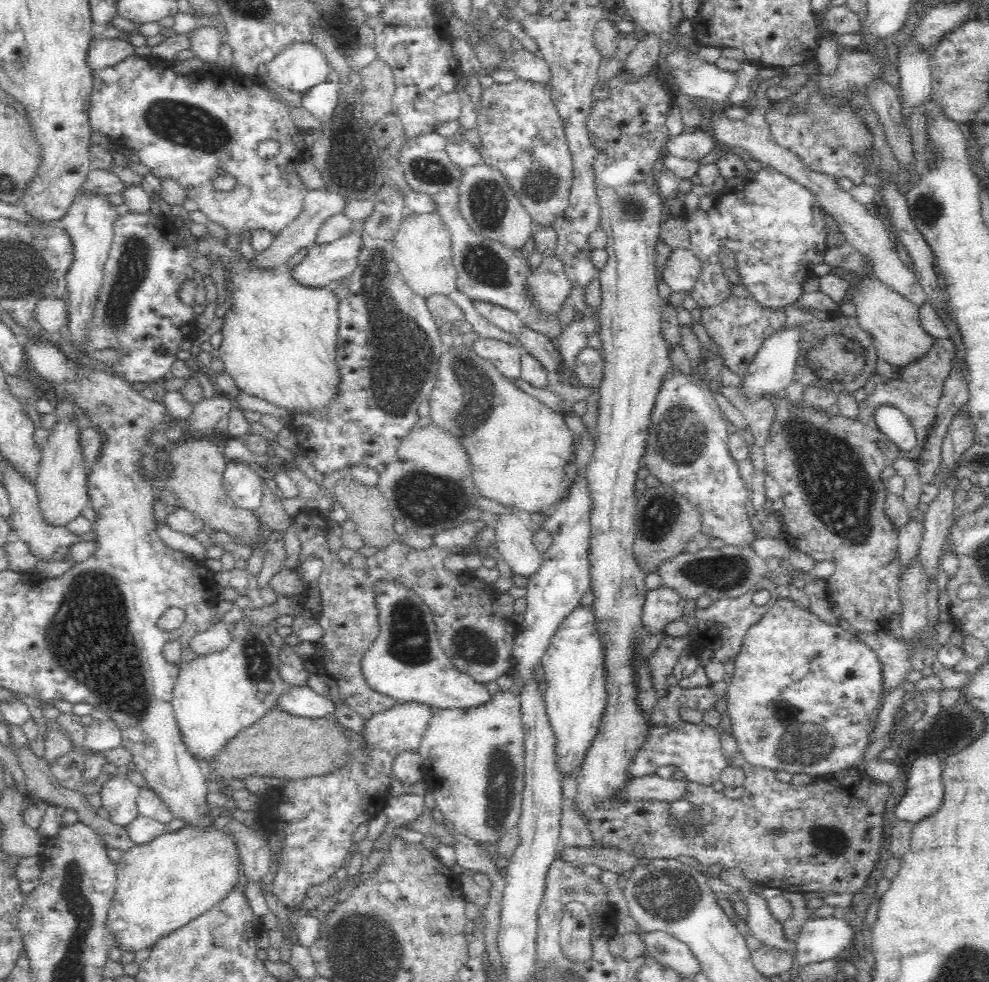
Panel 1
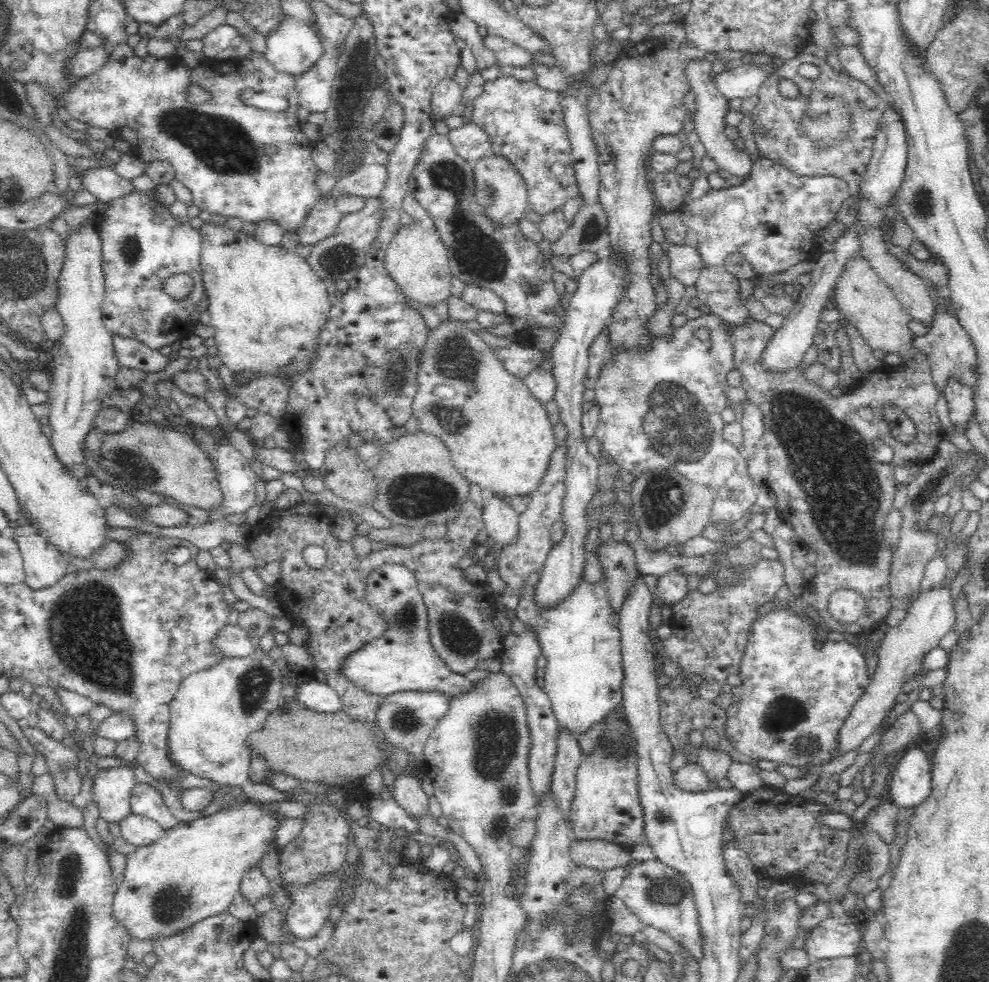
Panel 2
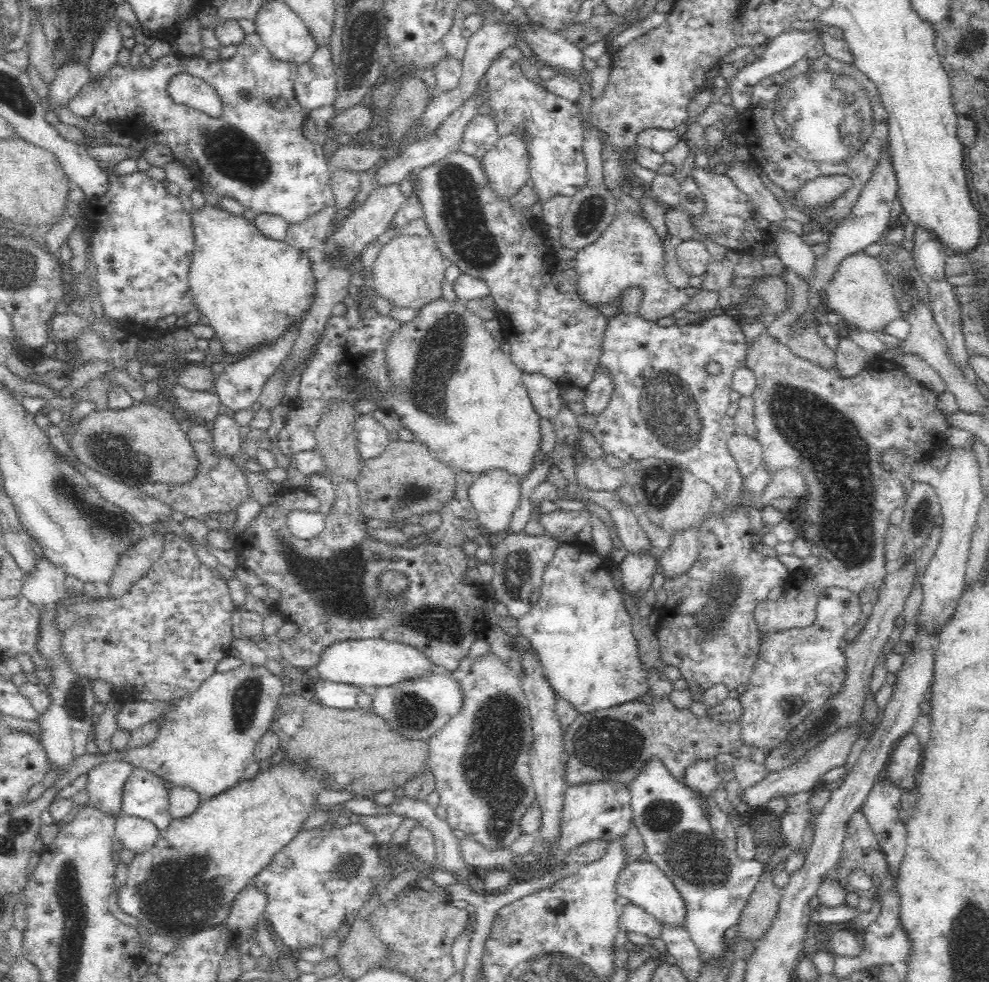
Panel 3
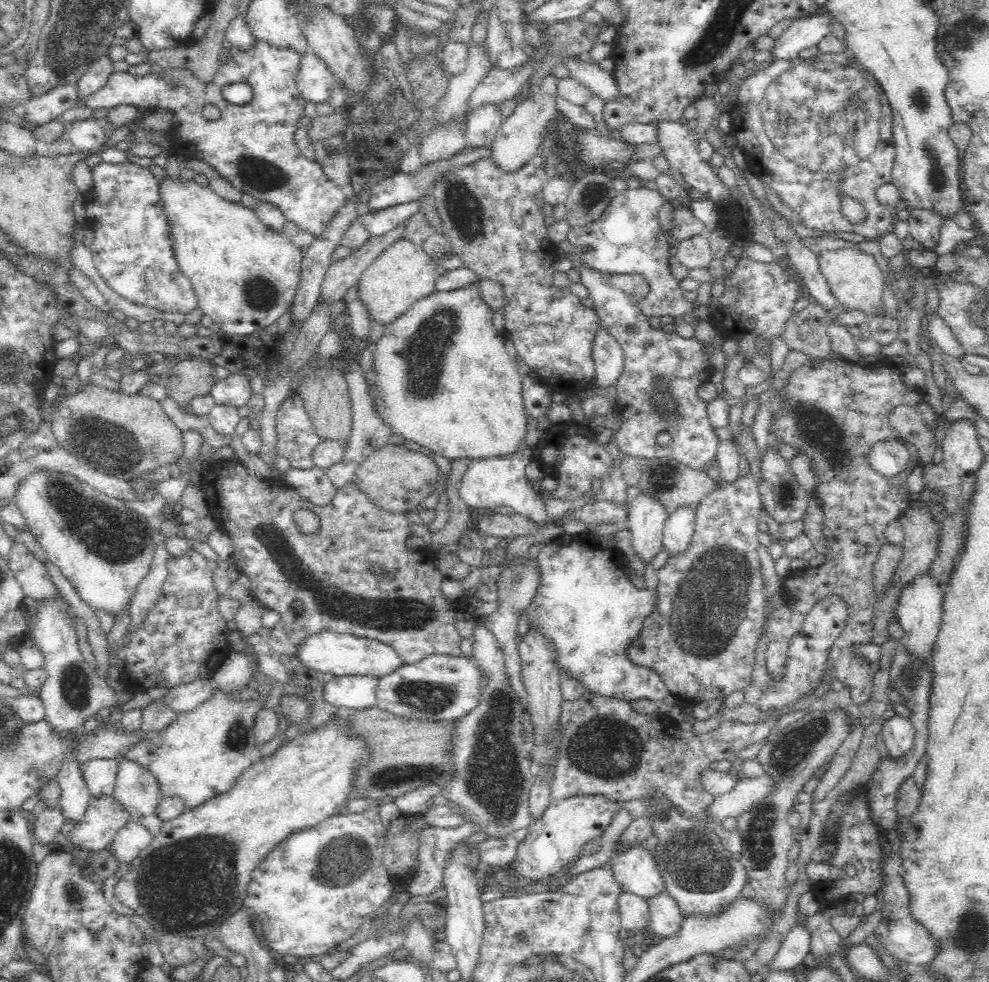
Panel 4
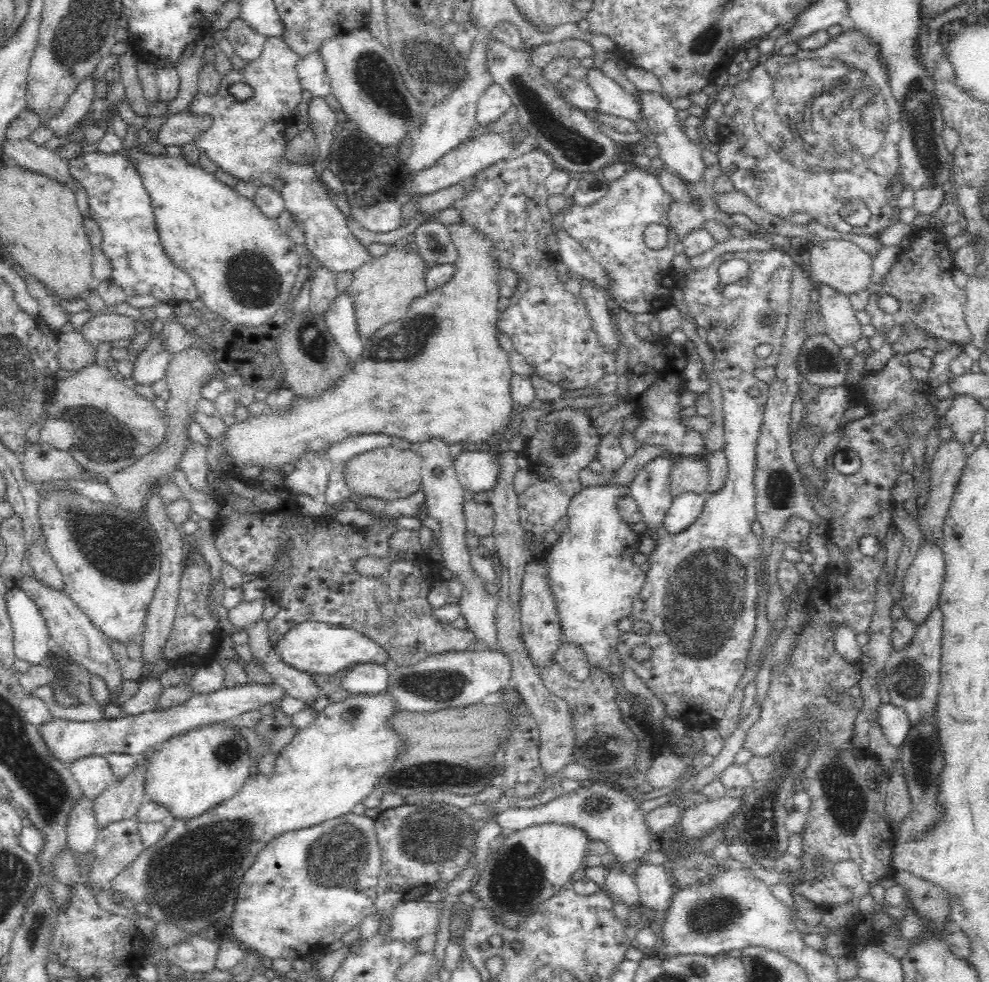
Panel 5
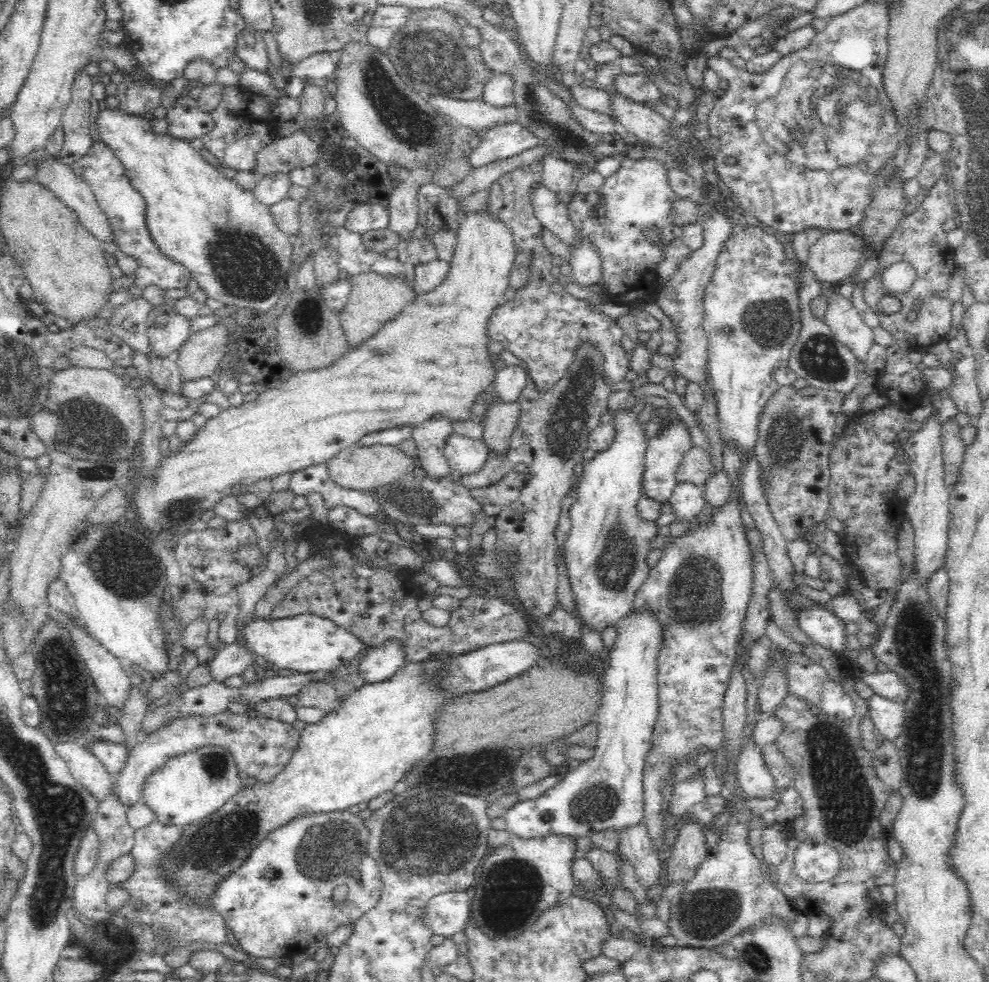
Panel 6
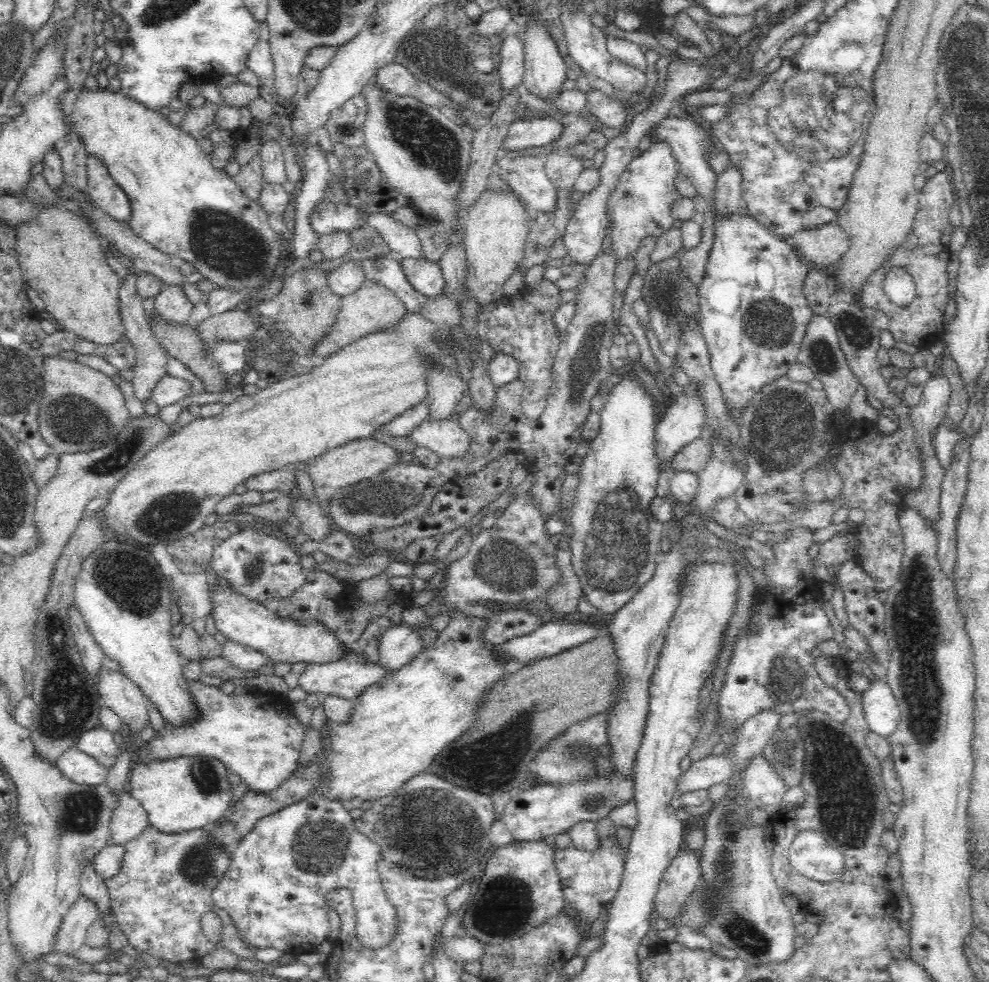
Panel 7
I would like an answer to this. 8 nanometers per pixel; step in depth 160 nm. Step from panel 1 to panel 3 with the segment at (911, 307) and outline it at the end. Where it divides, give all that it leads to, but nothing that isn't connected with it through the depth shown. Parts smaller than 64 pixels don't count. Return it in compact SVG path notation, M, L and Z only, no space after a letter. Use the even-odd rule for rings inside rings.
M860 252L842 260L840 266L842 270L835 275L832 283L826 288L824 302L848 328L860 332L884 333L890 322L905 318L906 312L902 311L898 299L894 297L893 287L886 279L876 257Z

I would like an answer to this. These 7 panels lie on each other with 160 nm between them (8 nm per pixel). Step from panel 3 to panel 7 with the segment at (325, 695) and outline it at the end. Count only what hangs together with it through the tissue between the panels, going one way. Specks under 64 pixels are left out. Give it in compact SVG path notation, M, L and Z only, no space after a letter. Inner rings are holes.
M392 626L382 632L378 640L378 660L376 665L386 672L392 672L409 664L422 649L420 636L414 631L416 626Z

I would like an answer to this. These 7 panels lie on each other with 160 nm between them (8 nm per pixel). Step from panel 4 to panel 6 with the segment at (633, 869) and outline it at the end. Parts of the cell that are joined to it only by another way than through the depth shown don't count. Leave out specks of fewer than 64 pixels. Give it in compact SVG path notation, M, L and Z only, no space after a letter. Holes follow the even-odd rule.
M631 612L617 625L618 638L609 650L609 667L604 672L604 691L595 720L597 726L597 747L592 758L581 762L575 770L560 777L560 782L547 790L536 800L524 800L510 807L502 814L507 829L520 837L541 837L555 835L590 838L602 830L624 832L636 828L644 821L643 773L646 756L652 748L654 726L659 714L659 697L656 684L656 656L662 641L661 628L648 613L636 616Z

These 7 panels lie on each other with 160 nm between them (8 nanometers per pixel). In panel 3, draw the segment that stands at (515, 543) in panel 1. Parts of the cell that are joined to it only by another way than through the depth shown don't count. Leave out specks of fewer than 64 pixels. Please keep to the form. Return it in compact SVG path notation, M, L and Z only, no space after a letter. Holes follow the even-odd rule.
M490 470L475 477L468 496L484 531L508 532L512 514L520 502L520 483L504 470Z

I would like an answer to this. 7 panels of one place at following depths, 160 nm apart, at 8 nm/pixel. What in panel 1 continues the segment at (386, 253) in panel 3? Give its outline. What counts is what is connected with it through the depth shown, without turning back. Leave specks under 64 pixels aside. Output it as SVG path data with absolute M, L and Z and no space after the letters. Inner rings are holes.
M438 213L404 217L394 235L393 257L404 281L417 295L448 295L456 289L457 268L453 265L452 239L449 226Z

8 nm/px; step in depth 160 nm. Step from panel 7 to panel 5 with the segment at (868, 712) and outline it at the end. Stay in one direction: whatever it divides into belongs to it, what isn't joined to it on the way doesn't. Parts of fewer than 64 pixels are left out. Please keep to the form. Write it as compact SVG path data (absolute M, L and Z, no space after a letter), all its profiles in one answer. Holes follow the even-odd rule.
M882 703L877 710L878 723L886 735L888 744L898 750L905 743L904 740L906 740L906 736L912 727L909 716L904 709L890 703Z

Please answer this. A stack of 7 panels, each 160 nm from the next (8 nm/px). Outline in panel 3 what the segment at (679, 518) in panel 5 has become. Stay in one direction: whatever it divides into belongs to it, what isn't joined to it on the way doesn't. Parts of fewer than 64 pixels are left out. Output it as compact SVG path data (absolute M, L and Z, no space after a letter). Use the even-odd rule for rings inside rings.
M694 530L678 532L670 537L672 546L661 554L660 562L665 580L675 580L684 576L696 562L699 552L698 534Z

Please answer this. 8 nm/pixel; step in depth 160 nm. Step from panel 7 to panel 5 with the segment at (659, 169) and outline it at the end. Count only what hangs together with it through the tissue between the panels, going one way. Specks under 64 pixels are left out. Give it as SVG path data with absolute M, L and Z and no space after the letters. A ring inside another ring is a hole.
M629 166L623 177L611 182L610 191L600 202L587 208L573 204L563 210L563 231L604 267L613 278L609 294L616 295L618 305L633 314L654 314L668 307L678 286L672 280L672 258L675 256L673 248L677 238L669 229L668 212L671 204L672 198L662 189L655 171ZM652 224L660 224L669 229L668 244L662 250L646 246L644 232Z

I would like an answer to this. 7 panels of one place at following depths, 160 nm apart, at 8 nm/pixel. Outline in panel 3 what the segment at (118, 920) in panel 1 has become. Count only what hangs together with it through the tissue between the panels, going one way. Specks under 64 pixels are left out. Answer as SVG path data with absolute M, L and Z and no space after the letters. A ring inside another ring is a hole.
M280 763L277 766L268 767L267 770L259 772L256 777L249 780L240 780L238 784L230 787L226 792L216 795L212 798L204 799L198 810L190 816L180 819L173 819L172 824L160 831L160 836L149 849L144 852L135 853L135 856L127 865L128 876L126 883L118 892L117 903L126 914L130 914L132 918L136 918L140 922L140 926L144 926L148 932L152 934L161 934L166 938L180 938L188 936L190 933L204 928L208 925L220 924L225 921L231 910L232 902L236 899L237 894L248 884L253 878L270 864L271 860L277 852L280 852L286 844L290 844L291 840L300 832L301 822L309 815L315 812L318 801L316 796L322 792L326 786L325 782L321 782L321 776L315 774L305 774L306 771L302 767L294 767L290 763Z

